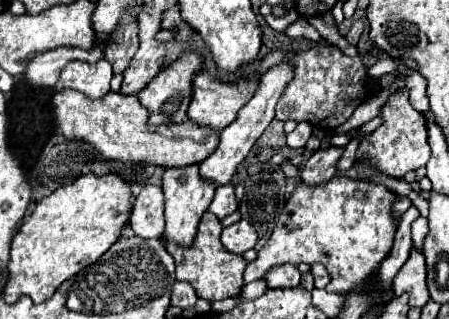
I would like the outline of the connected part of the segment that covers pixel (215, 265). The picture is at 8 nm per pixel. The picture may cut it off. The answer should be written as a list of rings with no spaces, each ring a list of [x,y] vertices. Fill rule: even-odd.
[[[206,212],[202,216],[200,228],[198,228],[198,238],[194,238],[194,246],[190,250],[178,250],[178,246],[166,246],[168,254],[174,258],[176,262],[176,278],[190,282],[192,288],[196,290],[198,298],[204,300],[224,300],[224,298],[236,298],[242,292],[242,274],[246,268],[246,260],[238,254],[228,252],[222,242],[220,242],[220,232],[222,232],[222,224],[220,220]]]

